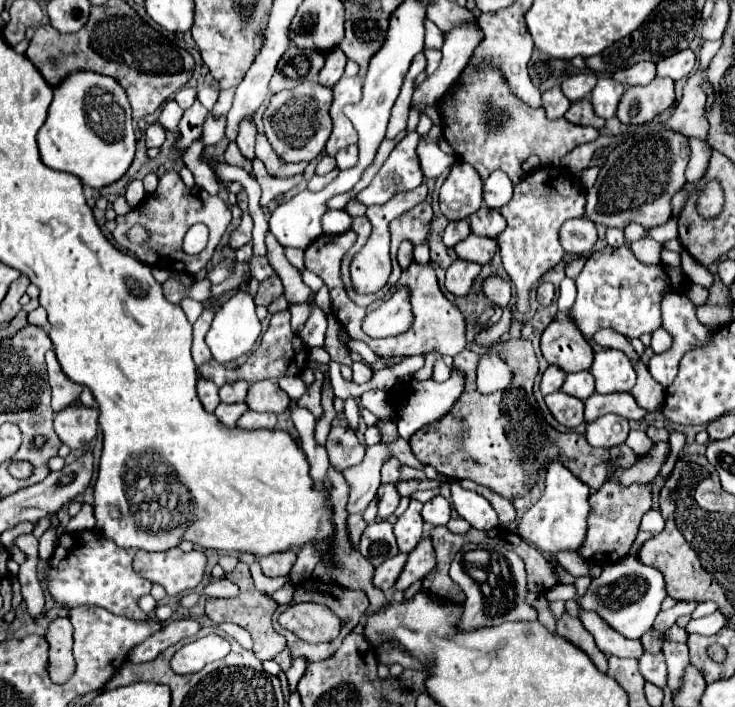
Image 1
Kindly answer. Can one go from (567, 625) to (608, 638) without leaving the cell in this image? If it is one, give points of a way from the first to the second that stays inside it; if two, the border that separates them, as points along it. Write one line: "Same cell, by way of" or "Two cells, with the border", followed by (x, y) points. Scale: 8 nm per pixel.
Two cells, with the border (579, 618), (582, 625), (593, 635), (598, 649), (603, 651), (608, 657)

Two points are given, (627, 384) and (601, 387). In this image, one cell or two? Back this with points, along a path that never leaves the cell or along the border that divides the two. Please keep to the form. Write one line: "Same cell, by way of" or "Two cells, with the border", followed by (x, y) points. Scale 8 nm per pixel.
Same cell, by way of (614, 382)

